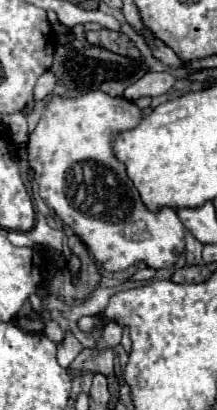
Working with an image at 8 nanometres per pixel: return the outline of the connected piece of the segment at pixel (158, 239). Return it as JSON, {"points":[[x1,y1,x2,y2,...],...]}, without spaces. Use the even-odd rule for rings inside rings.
{"points":[[89,91,77,99,51,97,27,141,29,165,35,171,41,199,83,239,95,261,107,271,123,271,139,261,153,269,169,269,185,249,185,227,175,209,151,213,125,175,123,163,111,151,113,137,119,131,137,127,139,121,141,111,135,103,103,95,103,91],[123,219,143,219,149,239,127,239,123,235]]}

